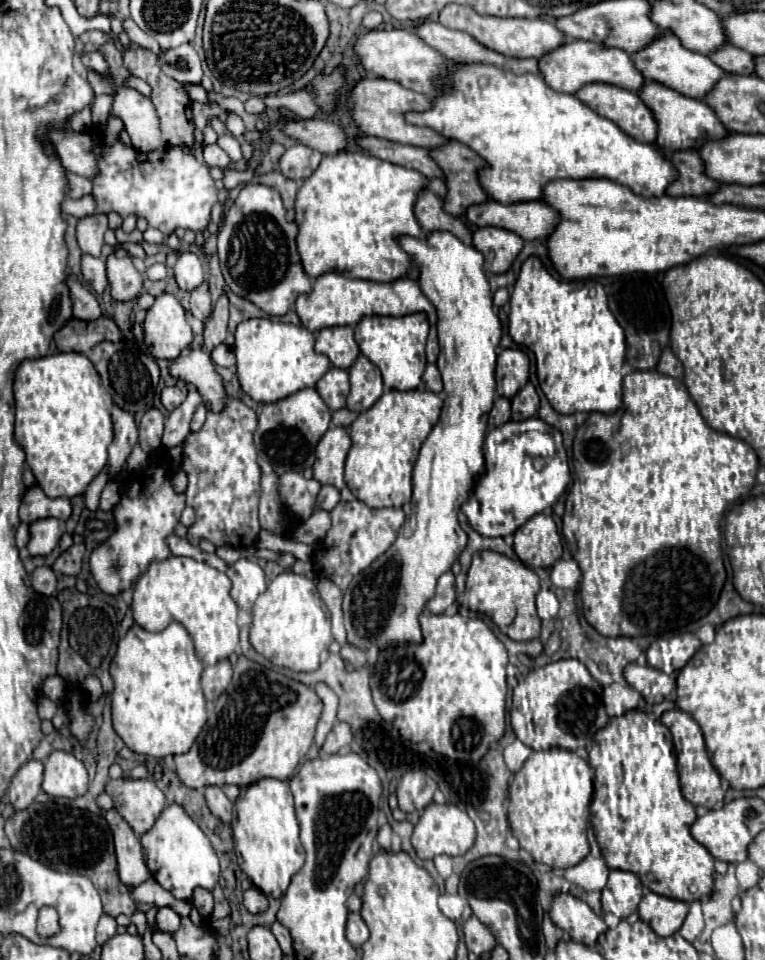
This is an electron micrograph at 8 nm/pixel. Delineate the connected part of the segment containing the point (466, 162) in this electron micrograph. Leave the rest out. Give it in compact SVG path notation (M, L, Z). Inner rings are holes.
M452 140L444 146L444 150L432 150L432 158L436 158L438 166L444 170L448 186L444 210L448 214L464 216L470 206L488 200L488 194L478 180L478 172L486 166L486 162L466 144Z

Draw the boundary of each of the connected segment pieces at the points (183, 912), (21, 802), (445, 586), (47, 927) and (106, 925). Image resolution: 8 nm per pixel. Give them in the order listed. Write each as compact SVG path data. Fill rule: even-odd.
M148 878L144 884L132 888L132 898L136 902L146 902L146 904L156 904L158 908L168 906L172 910L176 910L180 916L188 916L190 914L190 906L184 900L174 898L168 890L164 890L154 878Z
M28 760L12 778L12 784L8 788L8 798L16 806L16 810L28 808L34 798L40 792L42 786L42 774L44 774L44 764L40 760Z
M446 572L438 578L436 586L436 596L426 604L426 608L432 614L442 614L452 606L456 601L455 575L452 572Z
M50 906L42 908L38 914L38 934L42 938L48 938L48 936L54 936L58 930L60 930L60 924L58 924L56 910Z
M102 914L100 922L98 922L98 930L96 930L96 940L98 944L104 944L106 940L110 940L116 934L116 920L108 914Z

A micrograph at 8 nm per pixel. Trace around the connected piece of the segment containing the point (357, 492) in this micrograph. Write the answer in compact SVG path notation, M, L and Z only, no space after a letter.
M388 390L350 426L352 450L344 480L352 494L372 508L402 508L412 496L412 466L418 450L440 418L442 398L430 390Z

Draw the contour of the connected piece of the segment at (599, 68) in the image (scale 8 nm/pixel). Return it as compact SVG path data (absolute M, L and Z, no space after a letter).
M570 40L560 48L548 52L544 58L540 58L540 72L548 82L548 86L564 94L576 94L584 84L592 84L592 82L606 82L636 92L642 90L644 86L644 76L636 70L632 58L624 50L608 48L604 44L588 42L588 40Z

